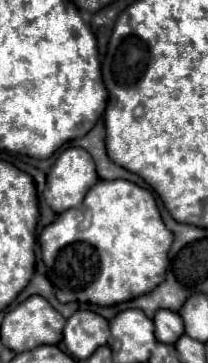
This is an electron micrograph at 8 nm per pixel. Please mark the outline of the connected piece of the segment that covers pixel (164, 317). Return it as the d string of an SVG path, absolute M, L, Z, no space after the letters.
M158 310L154 316L154 326L156 326L156 338L162 344L174 344L176 338L184 334L184 322L178 312L172 310Z

